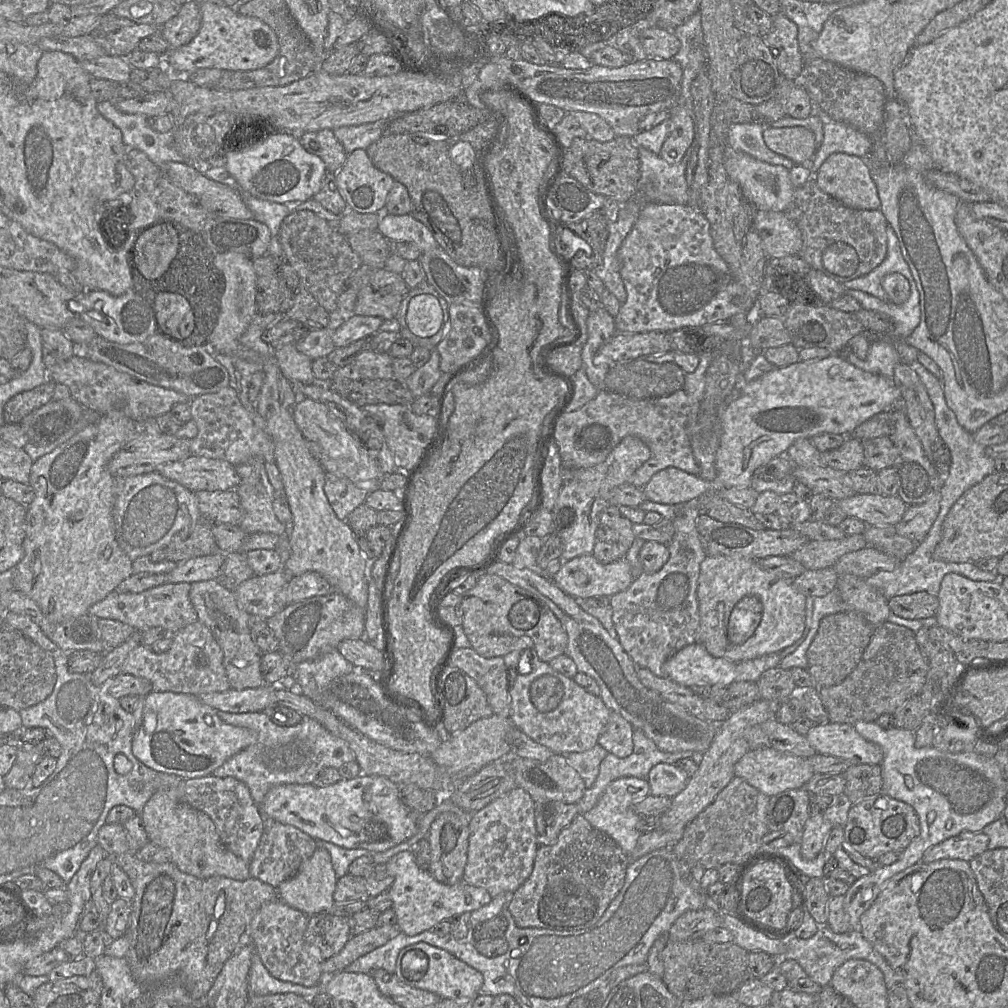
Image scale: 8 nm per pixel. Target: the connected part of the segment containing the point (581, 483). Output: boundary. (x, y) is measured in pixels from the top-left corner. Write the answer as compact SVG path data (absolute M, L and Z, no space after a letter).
M626 436L610 452L608 457L600 464L589 468L565 470L563 468L563 485L555 501L552 513L552 533L557 535L563 544L561 557L566 562L575 557L593 553L597 542L595 532L599 526L599 514L610 504L610 491L622 484L629 483L635 471L640 468L651 456L649 447L638 437Z

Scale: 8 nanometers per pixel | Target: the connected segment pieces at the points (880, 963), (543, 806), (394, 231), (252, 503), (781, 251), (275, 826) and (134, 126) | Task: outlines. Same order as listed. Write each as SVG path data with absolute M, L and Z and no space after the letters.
M828 925L820 926L819 931L808 939L795 936L786 940L786 951L778 960L795 960L805 970L807 975L816 983L825 987L830 985L834 972L843 963L852 959L867 960L875 965L883 974L887 989L898 983L898 975L888 965L885 959L863 937L861 931L851 930L845 933L835 933Z
M536 801L535 825L538 846L553 844L560 832L579 814L578 803L560 801Z
M380 214L377 230L388 240L414 243L421 252L431 250L438 245L430 230L410 214Z
M251 458L235 466L241 482L235 489L240 497L243 517L239 527L247 534L258 532L281 535L285 531L272 506L273 487L261 458Z
M757 210L754 228L767 257L799 256L803 245L801 231L784 212Z
M275 822L264 830L259 845L248 863L250 877L259 879L273 888L294 877L301 865L306 862L316 849L316 841L294 826Z
M113 101L100 102L97 109L121 131L123 142L128 149L143 152L158 167L169 162L184 162L176 149L175 127L169 132L159 133L151 128L146 116L122 113Z

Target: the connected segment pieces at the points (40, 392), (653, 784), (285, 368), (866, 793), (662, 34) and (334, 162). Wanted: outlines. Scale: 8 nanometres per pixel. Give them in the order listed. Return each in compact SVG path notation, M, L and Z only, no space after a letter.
M47 379L42 385L10 398L4 406L4 423L19 424L24 417L35 409L52 400L56 383Z
M659 763L648 774L650 795L675 797L688 782L686 773L675 764Z
M294 343L273 349L273 356L282 375L291 381L305 385L316 383L312 373L312 360L299 352Z
M878 764L852 765L843 772L846 784L843 793L853 803L882 791L881 767Z
M662 27L647 28L639 38L650 58L673 59L681 46L673 31Z
M322 129L297 134L297 136L307 151L319 156L324 161L327 171L337 172L346 162L348 153L335 137L333 130Z

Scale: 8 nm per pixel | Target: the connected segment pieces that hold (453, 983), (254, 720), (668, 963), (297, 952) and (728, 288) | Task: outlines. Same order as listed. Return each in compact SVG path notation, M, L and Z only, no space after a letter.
M424 942L403 948L397 957L395 976L409 986L437 994L441 999L473 1001L480 994L483 975L446 950Z
M217 711L219 718L230 725L243 727L257 733L258 740L244 750L238 752L220 767L213 771L215 777L234 777L248 787L254 802L260 807L267 792L281 784L313 784L319 772L328 767L339 769L343 764L353 762L355 756L346 742L327 731L320 723L309 717L303 717L295 726L282 727L274 724L264 712L231 713Z
M702 939L686 942L669 940L662 951L663 981L679 1002L734 994L750 977L748 953L734 942L707 943Z
M279 898L262 905L252 918L246 933L262 964L274 978L305 987L322 984L326 979L321 970L323 958L320 951L305 940L307 924L306 914L291 908Z
M650 202L640 211L633 228L622 242L618 250L621 264L621 278L626 290L626 300L620 306L619 312L614 317L615 329L620 333L644 333L650 331L671 332L684 327L701 327L705 324L728 321L732 316L741 313L742 286L733 278L730 269L714 248L711 228L704 214L687 205L664 204Z

